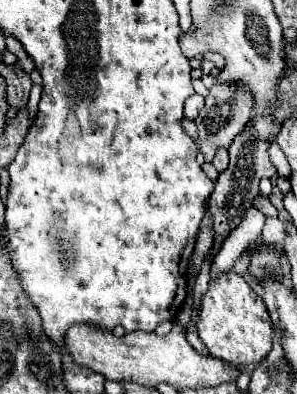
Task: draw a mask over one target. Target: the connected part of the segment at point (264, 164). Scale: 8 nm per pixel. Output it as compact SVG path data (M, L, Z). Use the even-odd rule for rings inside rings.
M250 124L234 138L232 146L228 148L230 152L230 164L224 172L220 172L214 192L210 196L210 214L214 218L214 232L216 238L226 238L244 218L246 210L252 206L252 200L260 194L258 182L262 178L274 178L276 176L276 168L268 158L268 148L270 148L272 140L258 140L258 136L254 136L254 128L250 128Z

